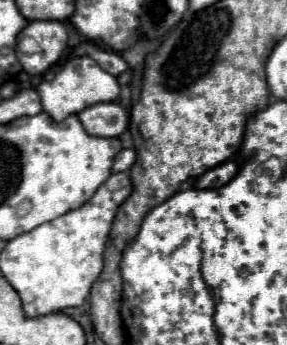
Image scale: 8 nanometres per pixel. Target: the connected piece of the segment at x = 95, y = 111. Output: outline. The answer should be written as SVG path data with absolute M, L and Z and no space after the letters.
M101 102L97 106L93 104L79 114L79 120L85 132L97 138L117 138L129 124L127 112L117 102Z

